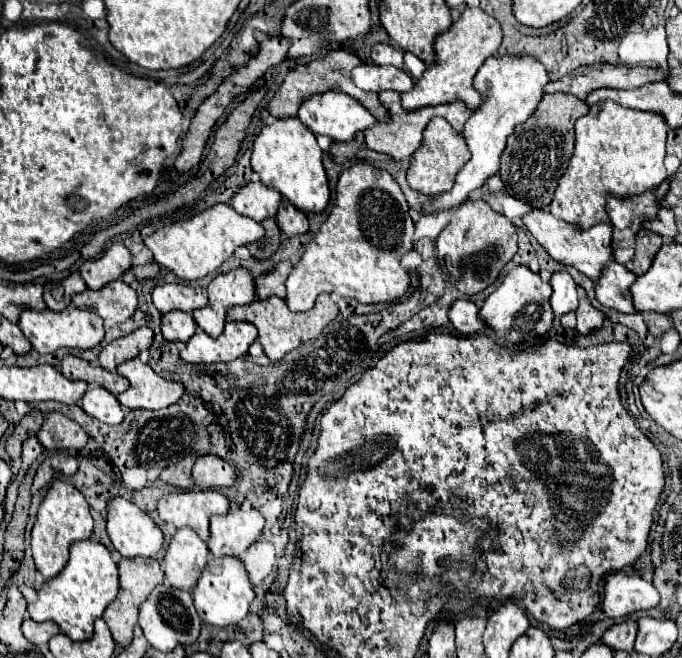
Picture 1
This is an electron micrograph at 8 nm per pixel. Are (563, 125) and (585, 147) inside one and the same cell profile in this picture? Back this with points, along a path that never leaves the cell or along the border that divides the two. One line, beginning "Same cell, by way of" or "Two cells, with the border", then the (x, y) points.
Two cells, with the border (548, 210), (558, 187), (558, 180), (566, 171), (574, 151), (575, 123), (582, 116), (588, 114), (589, 106)

